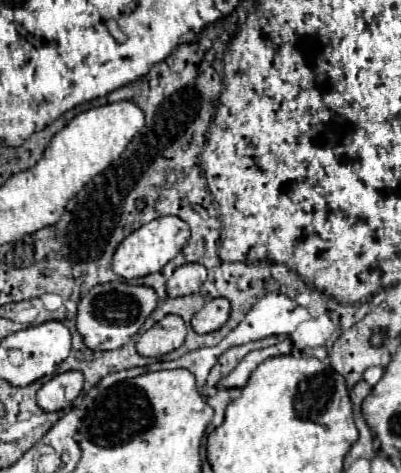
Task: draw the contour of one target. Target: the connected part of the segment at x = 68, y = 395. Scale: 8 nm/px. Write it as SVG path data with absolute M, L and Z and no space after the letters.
M80 372L56 374L38 390L38 406L44 412L58 412L68 408L80 394L84 378Z

